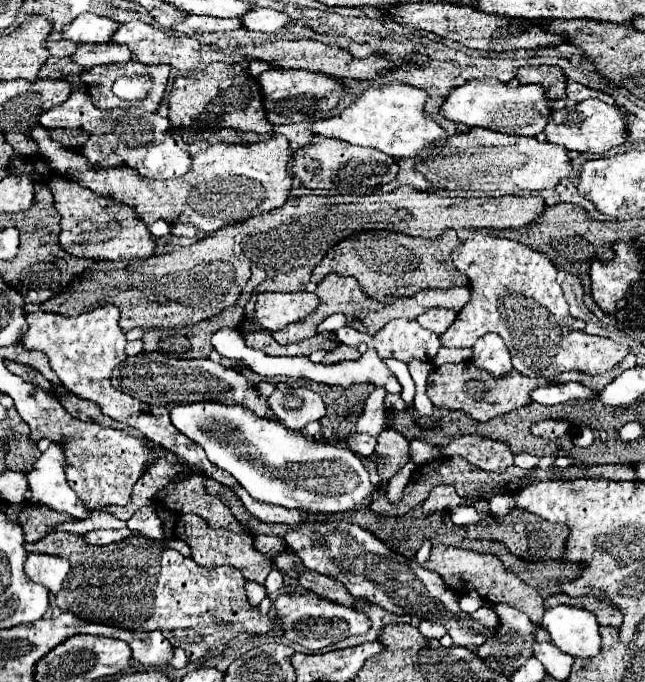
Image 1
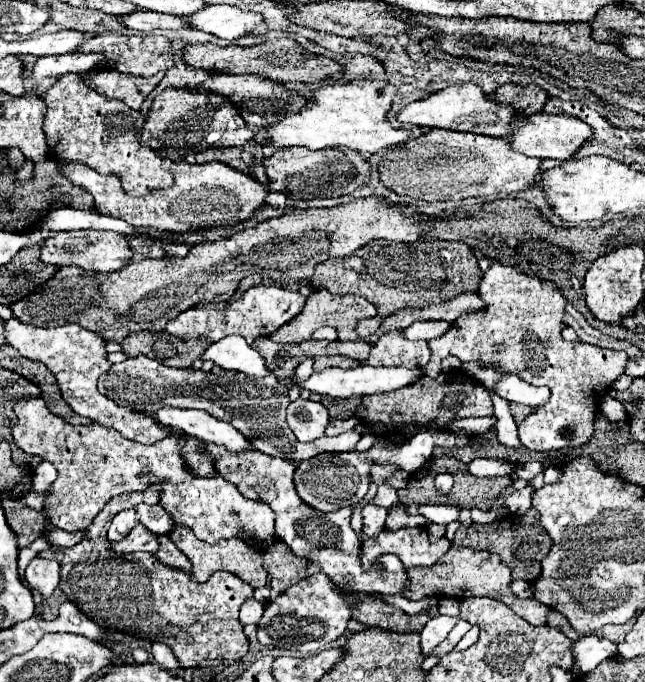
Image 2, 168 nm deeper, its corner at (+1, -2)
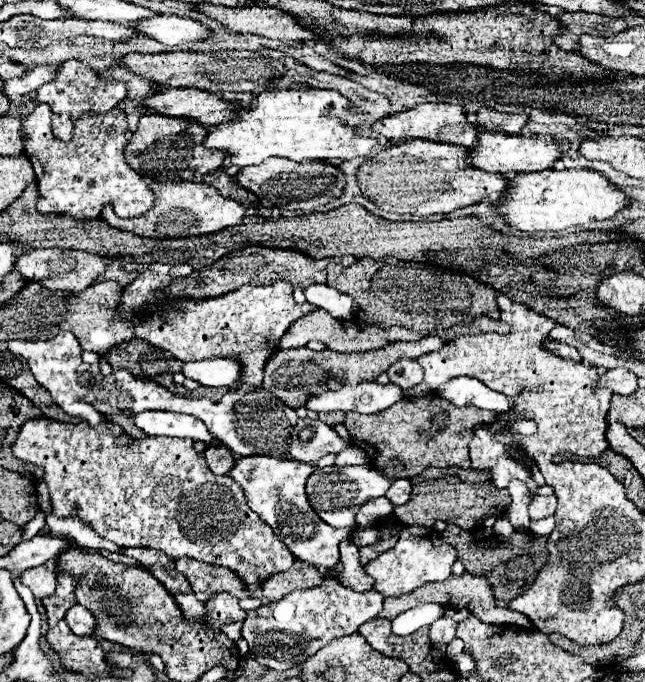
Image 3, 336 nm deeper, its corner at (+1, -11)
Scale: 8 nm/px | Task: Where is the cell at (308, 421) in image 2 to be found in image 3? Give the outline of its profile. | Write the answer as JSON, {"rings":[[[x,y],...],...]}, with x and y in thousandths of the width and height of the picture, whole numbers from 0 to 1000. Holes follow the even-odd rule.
{"rings":[[[465,614],[456,626],[456,647],[450,667],[468,679],[493,679],[509,664],[527,664],[540,650],[505,620],[487,614]]]}

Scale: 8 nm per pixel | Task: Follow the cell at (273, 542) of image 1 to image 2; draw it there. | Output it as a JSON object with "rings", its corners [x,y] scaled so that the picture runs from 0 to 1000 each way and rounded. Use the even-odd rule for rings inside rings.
{"rings":[[[428,795],[409,806],[409,833],[419,845],[419,862],[428,868],[440,868],[474,845],[478,821],[462,818],[440,801],[440,795]]]}

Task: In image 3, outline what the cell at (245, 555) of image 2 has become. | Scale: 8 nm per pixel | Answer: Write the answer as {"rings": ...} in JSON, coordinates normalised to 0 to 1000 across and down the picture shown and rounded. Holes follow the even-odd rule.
{"rings":[[[276,820],[273,834],[295,852],[307,881],[319,884],[332,870],[357,870],[369,878],[388,875],[388,867],[378,864],[372,849],[347,831],[329,831],[319,826],[304,826],[301,820]]]}

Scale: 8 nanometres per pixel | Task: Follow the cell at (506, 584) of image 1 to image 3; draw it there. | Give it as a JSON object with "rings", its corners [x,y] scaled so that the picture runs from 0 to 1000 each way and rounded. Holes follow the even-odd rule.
{"rings":[[[729,840],[719,843],[698,843],[688,855],[660,855],[657,861],[623,872],[623,875],[598,875],[595,878],[595,893],[589,896],[592,908],[614,908],[620,899],[642,893],[654,884],[679,884],[679,887],[695,887],[695,890],[707,890],[707,887],[722,887],[726,893],[732,893],[732,899],[747,911],[747,913],[763,913],[763,916],[800,916],[800,919],[812,919],[822,922],[825,913],[819,913],[819,908],[812,908],[812,902],[800,899],[800,896],[788,896],[788,893],[775,893],[766,887],[766,872],[763,864],[757,861],[757,852],[750,846],[735,846]]]}

